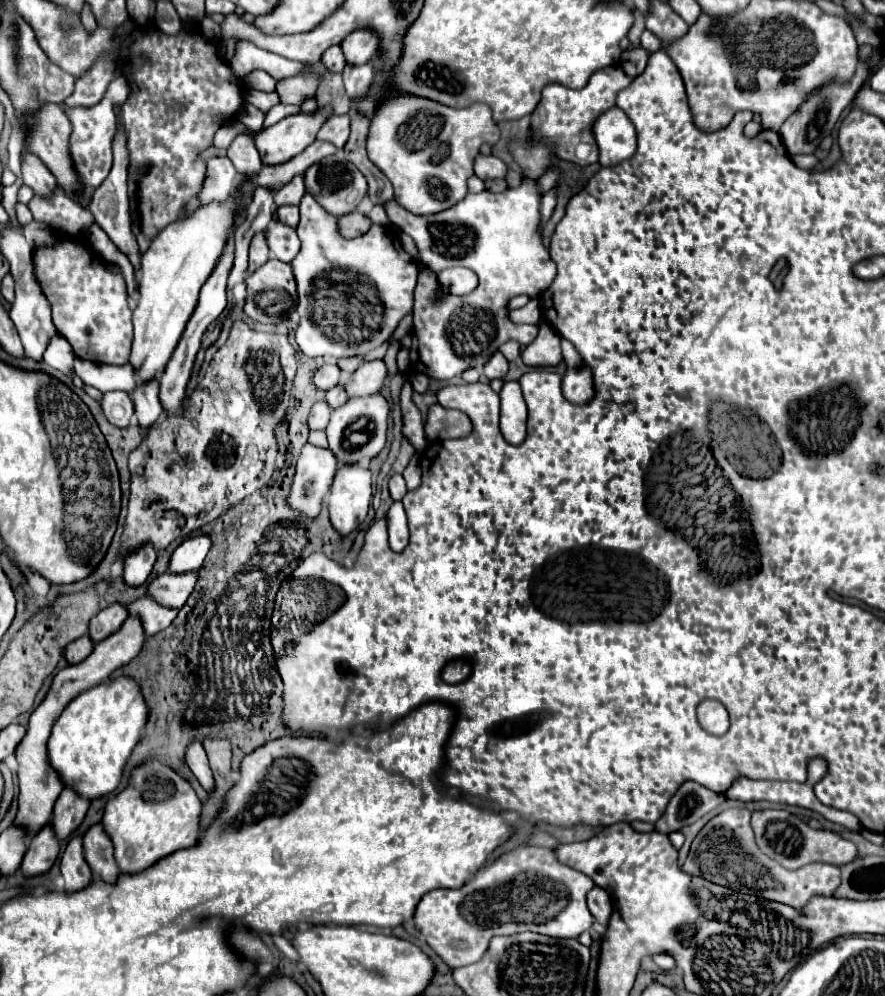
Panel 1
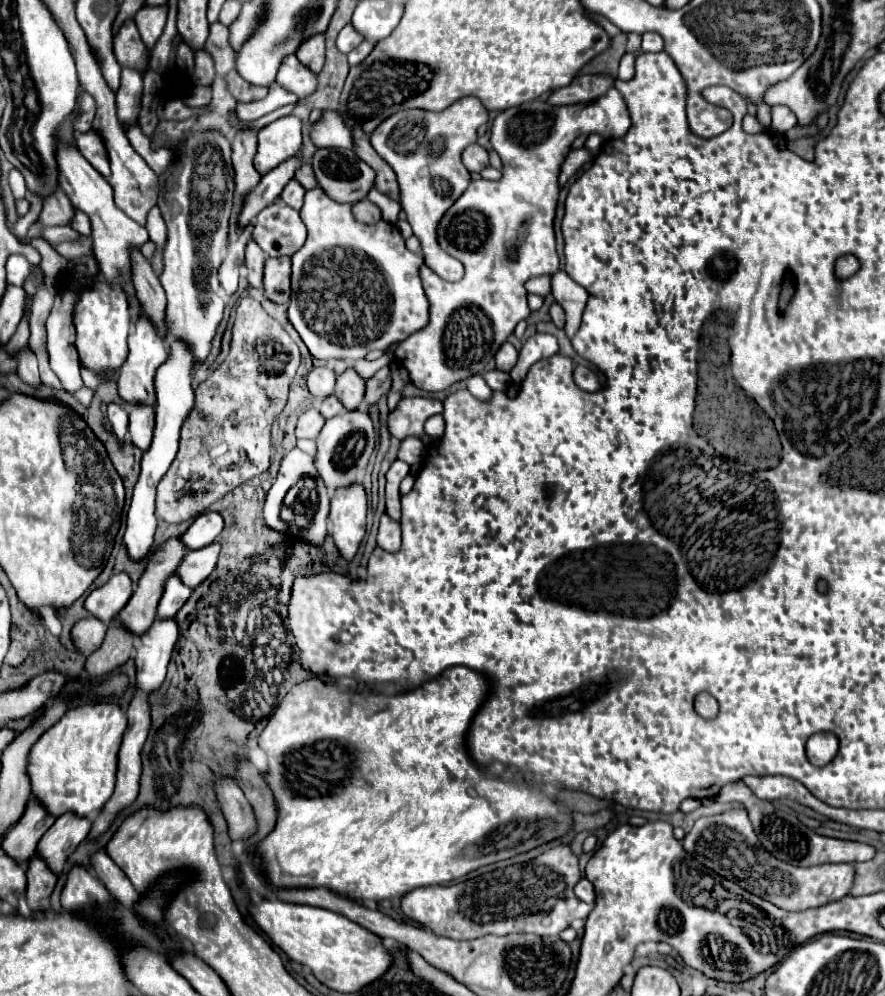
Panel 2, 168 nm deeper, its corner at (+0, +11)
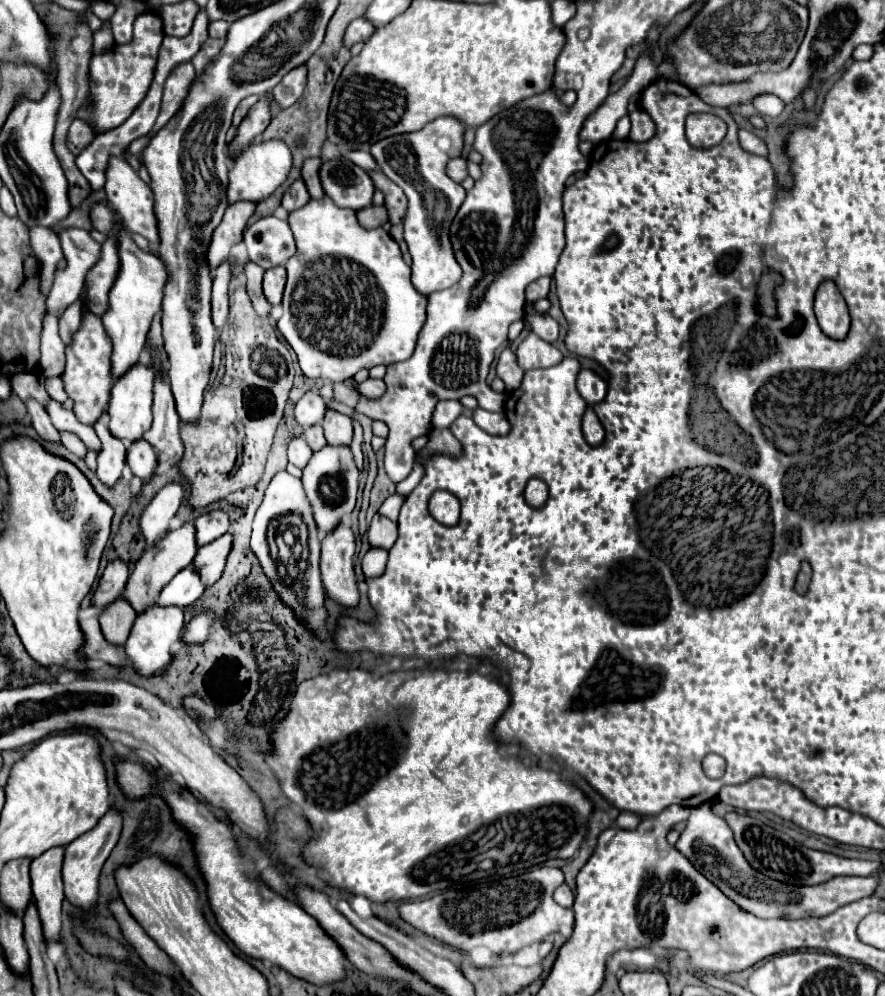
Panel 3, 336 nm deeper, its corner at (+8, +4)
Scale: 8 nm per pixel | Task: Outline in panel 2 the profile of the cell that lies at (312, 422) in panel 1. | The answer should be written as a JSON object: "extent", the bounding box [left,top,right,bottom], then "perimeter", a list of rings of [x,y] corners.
{"extent":[296,409,324,439],"perimeter":[[[308,409],[300,415],[298,425],[296,425],[296,437],[298,439],[316,439],[320,429],[324,425],[322,415],[316,409]]]}

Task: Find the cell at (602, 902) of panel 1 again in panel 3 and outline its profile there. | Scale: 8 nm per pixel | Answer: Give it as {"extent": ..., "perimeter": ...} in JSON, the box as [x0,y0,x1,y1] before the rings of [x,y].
{"extent":[554,884,574,908],"perimeter":[[[562,884],[562,886],[554,892],[554,900],[556,900],[560,906],[564,906],[564,908],[572,908],[572,904],[574,904],[574,894],[572,894],[572,890],[568,888],[568,884]]]}

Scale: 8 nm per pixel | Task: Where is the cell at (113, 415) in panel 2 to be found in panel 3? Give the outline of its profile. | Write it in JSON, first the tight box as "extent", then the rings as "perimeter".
{"extent":[94,422,126,486],"perimeter":[[[102,422],[94,424],[94,430],[102,442],[102,448],[98,452],[98,478],[112,486],[120,476],[122,476],[122,468],[124,468],[124,460],[126,460],[126,446],[122,440],[116,440],[110,432],[108,426]]]}

